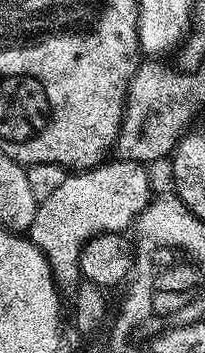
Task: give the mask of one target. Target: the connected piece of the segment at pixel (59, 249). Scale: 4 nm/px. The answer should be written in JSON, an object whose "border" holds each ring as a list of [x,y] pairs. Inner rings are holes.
{"border":[[[107,159],[93,169],[71,172],[60,183],[60,188],[49,199],[39,201],[38,210],[28,230],[28,240],[40,250],[50,265],[50,273],[59,290],[73,290],[80,280],[78,264],[80,251],[96,235],[101,233],[122,233],[133,226],[142,213],[143,207],[152,196],[150,177],[146,174],[147,166],[136,161]]]}

